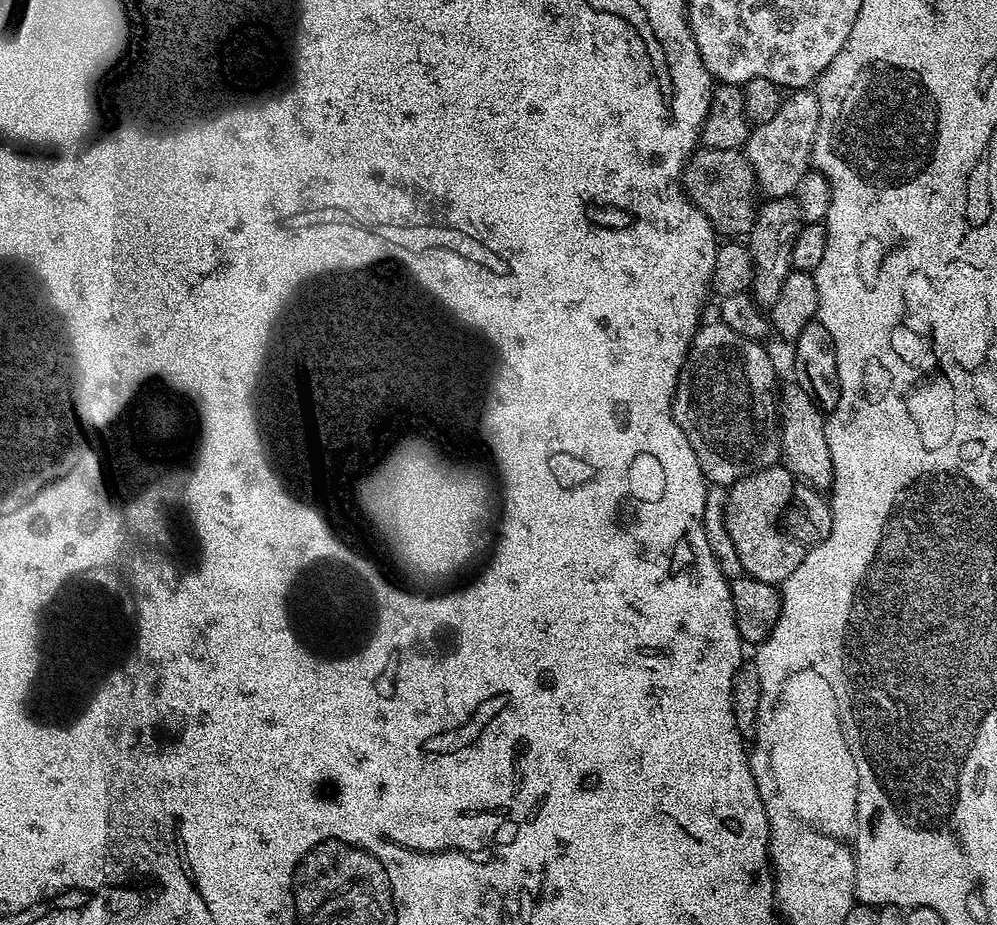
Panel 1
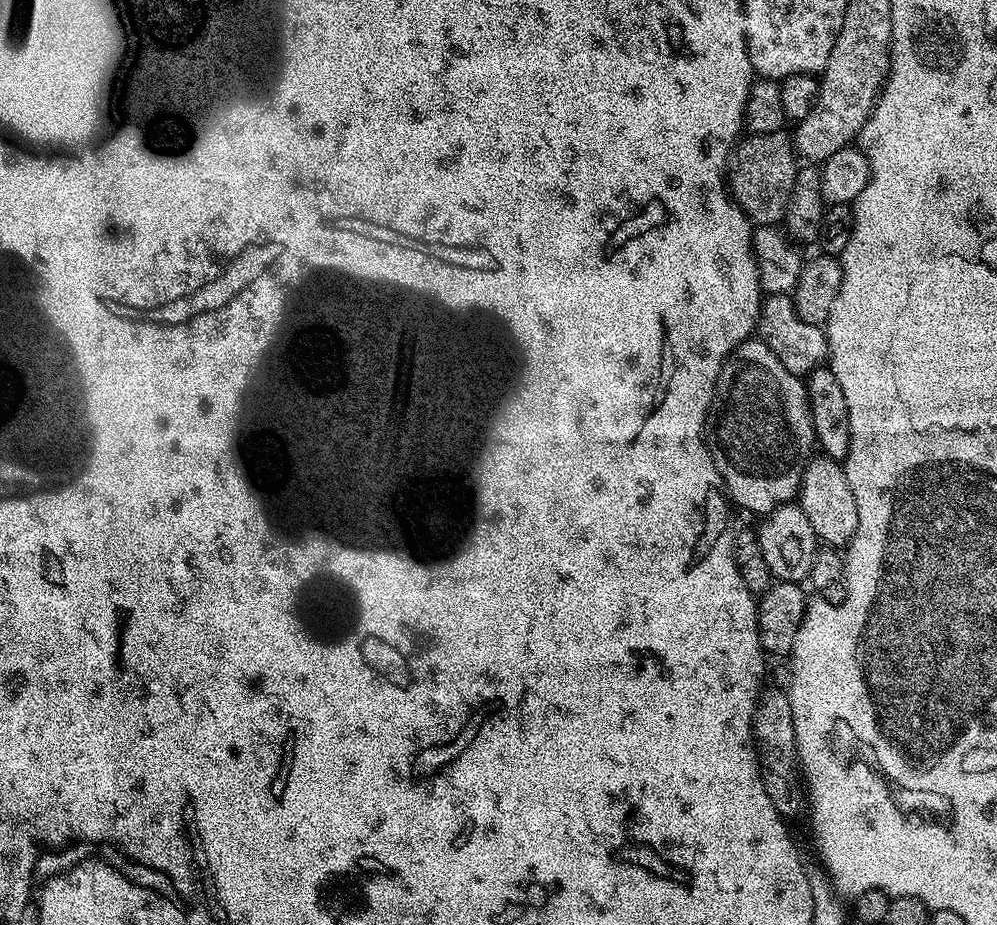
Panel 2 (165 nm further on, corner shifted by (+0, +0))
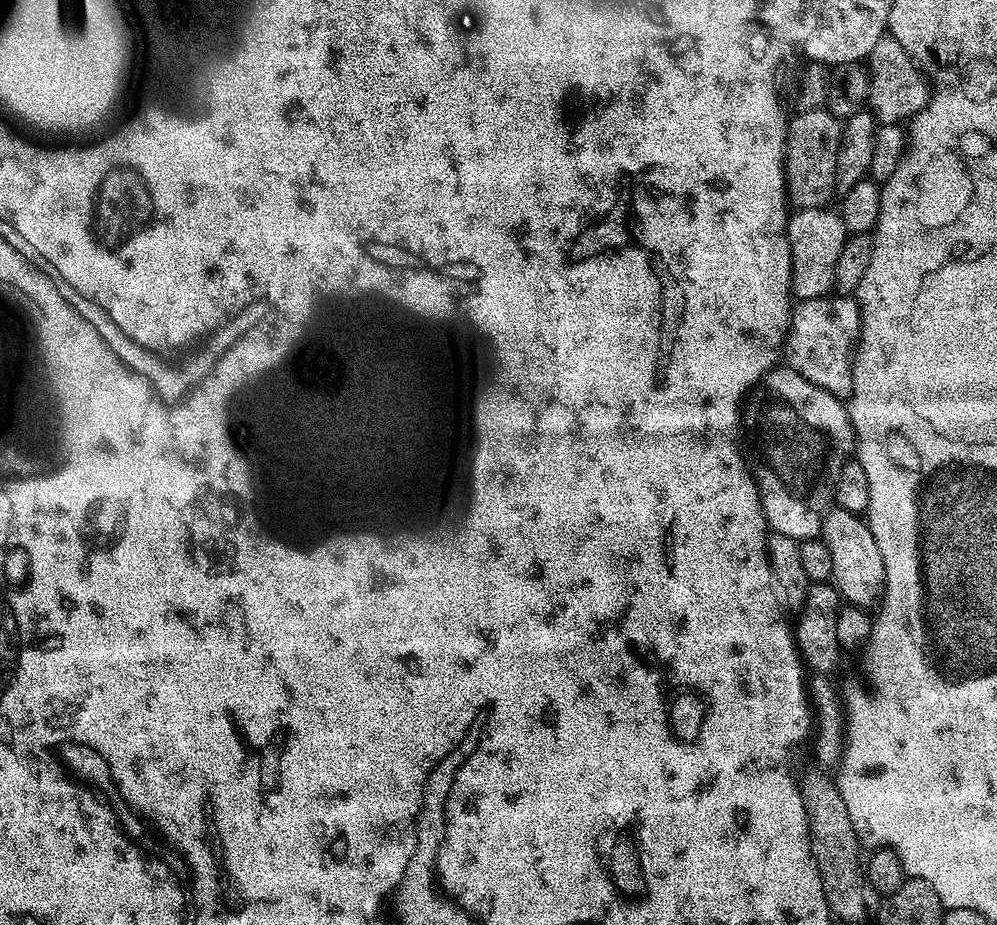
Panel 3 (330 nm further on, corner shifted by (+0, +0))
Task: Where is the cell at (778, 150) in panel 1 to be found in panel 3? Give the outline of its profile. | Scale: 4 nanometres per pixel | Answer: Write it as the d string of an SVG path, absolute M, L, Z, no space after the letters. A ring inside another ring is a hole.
M885 34L869 54L866 67L870 78L870 108L880 124L900 124L911 121L926 105L930 84L912 55L890 34Z

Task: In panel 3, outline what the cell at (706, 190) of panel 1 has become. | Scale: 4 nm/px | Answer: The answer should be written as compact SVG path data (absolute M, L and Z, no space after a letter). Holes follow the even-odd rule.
M815 108L809 112L797 111L788 121L788 142L784 146L784 183L786 200L793 209L823 208L829 203L831 196L837 195L836 163L840 149L842 124L837 117L824 108Z

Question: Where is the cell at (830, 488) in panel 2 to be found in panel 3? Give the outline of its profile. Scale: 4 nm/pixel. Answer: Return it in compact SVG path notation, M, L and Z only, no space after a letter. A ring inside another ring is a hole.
M834 506L826 514L820 536L826 550L830 550L832 580L841 597L849 605L862 609L867 609L868 604L875 605L884 591L884 563L882 550L878 550L878 542L874 542L874 534L870 534L867 519Z

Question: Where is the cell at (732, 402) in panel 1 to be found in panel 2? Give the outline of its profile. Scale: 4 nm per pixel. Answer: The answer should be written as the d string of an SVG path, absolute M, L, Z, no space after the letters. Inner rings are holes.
M745 340L724 361L720 381L716 384L706 439L708 447L712 449L714 466L718 466L718 474L724 479L724 487L735 507L737 504L748 512L757 512L757 517L763 518L779 504L795 501L800 495L800 483L808 461L818 448L805 381L790 374L790 370L778 362L770 346L766 346L763 340Z

